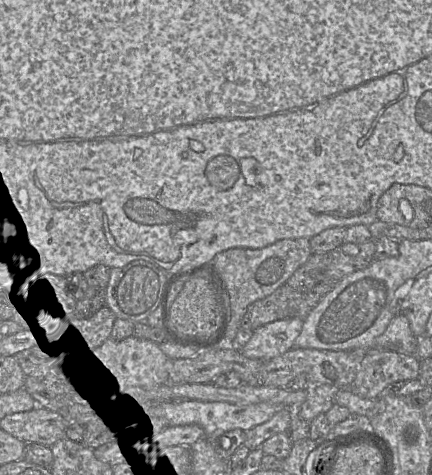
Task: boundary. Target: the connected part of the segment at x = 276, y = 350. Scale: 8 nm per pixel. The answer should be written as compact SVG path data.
M289 318L267 323L252 331L251 338L241 349L250 359L270 360L293 348L299 336L303 319Z

